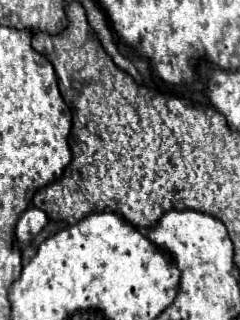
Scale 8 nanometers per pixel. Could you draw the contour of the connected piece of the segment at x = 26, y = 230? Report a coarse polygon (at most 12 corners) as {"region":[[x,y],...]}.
{"region":[[30,206],[16,226],[26,246],[48,222],[44,210]]}

